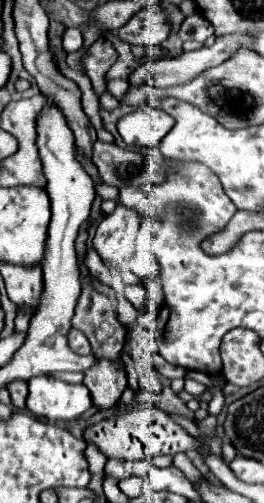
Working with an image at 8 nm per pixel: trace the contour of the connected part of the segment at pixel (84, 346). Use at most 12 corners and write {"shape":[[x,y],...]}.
{"shape":[[77,328],[67,334],[69,348],[77,354],[91,354],[89,340]]}

